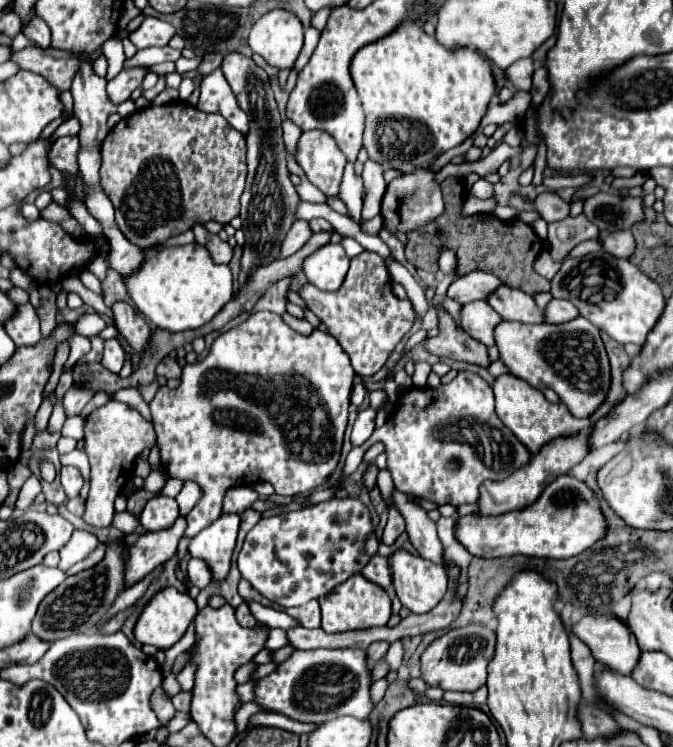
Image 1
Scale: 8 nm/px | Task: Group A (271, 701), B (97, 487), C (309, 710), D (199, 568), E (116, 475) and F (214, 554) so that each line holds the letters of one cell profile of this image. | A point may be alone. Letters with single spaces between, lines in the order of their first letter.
A C
B E
D
F

